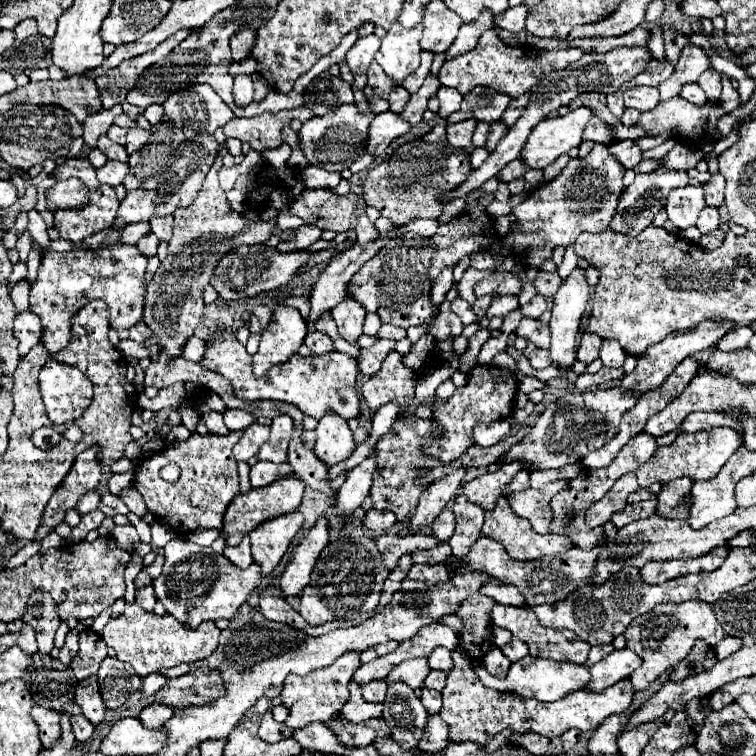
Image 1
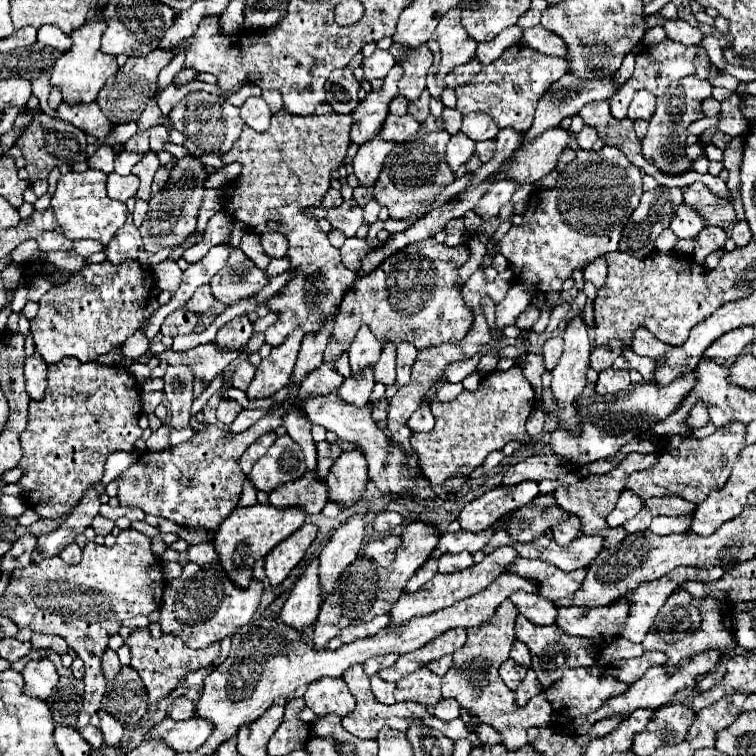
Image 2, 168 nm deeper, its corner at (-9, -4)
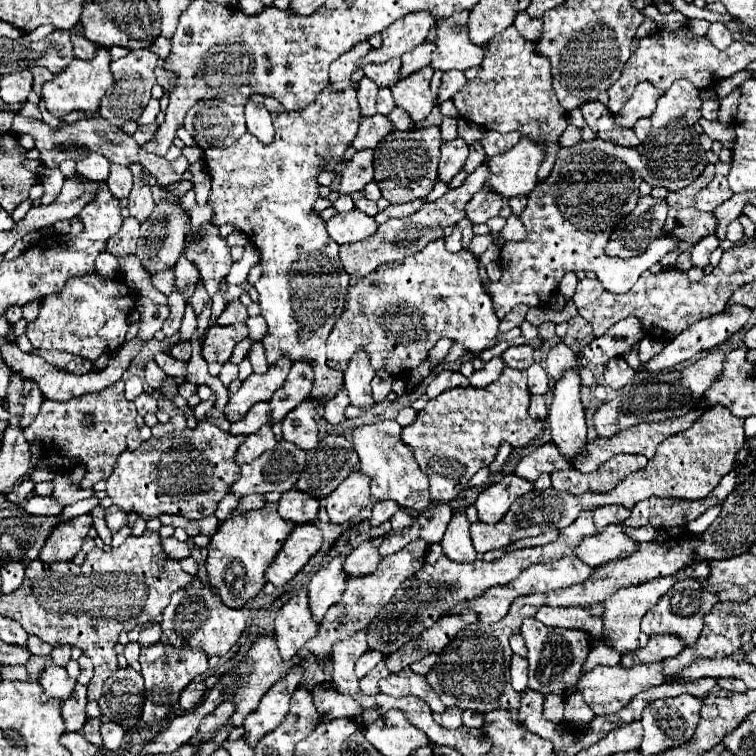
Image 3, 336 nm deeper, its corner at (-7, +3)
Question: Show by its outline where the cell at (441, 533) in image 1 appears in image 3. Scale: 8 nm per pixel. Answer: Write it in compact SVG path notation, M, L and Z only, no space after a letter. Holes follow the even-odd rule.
M506 475L502 481L486 487L474 503L478 509L478 521L498 523L510 505L530 489L534 489L534 485L528 479L516 475Z

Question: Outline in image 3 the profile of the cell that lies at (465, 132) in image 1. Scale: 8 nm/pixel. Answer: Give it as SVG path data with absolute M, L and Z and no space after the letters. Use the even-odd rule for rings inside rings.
M462 137L444 141L442 157L440 157L440 165L438 165L440 181L450 181L462 169L466 157L468 157L468 143L462 141Z

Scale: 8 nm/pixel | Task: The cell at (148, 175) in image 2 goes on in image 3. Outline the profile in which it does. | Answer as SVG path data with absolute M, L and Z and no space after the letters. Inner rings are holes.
M132 163L130 171L134 175L134 189L132 189L130 197L128 197L128 213L142 223L144 219L150 217L152 207L154 207L154 199L152 199L150 185L146 183L144 173L142 173L144 167L140 163Z

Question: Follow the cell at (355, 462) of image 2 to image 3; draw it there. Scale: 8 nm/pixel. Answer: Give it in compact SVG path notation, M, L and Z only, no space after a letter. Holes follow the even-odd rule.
M362 471L350 473L330 495L322 499L332 523L346 523L370 503L370 477Z

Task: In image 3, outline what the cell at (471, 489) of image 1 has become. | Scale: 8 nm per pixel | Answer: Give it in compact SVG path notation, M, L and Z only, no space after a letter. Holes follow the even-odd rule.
M546 443L542 447L538 447L532 455L526 455L520 459L520 463L516 465L516 475L524 477L528 481L536 481L540 473L554 473L554 471L562 471L562 469L570 469L570 463L558 453L558 447L554 447L552 443Z

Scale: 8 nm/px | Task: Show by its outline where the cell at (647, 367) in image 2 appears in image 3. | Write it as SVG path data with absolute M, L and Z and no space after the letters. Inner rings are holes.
M734 305L732 309L722 311L722 313L714 315L714 317L708 317L706 321L698 321L698 323L690 325L690 329L686 329L686 333L680 333L678 337L670 339L658 355L654 355L650 361L644 363L644 369L654 373L654 371L662 371L662 369L672 369L674 365L678 365L682 361L690 361L690 359L698 357L702 351L708 351L708 349L724 343L730 335L734 335L738 329L742 329L746 325L748 317L750 317L750 309Z

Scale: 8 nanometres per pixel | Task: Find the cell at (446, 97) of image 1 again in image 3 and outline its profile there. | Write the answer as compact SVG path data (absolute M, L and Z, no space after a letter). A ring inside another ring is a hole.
M442 117L440 129L442 129L442 139L444 141L454 139L458 135L458 131L456 131L456 117Z

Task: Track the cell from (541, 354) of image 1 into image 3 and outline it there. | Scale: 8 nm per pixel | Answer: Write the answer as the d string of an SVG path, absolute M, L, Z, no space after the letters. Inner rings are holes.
M512 345L502 353L502 357L508 367L518 369L518 371L526 371L534 363L532 353L534 353L534 349L530 345Z

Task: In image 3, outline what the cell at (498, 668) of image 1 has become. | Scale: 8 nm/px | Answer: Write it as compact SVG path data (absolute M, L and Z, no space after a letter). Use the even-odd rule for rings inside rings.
M512 655L512 661L510 661L510 683L512 683L512 687L516 691L526 689L526 685L528 685L528 661L524 657Z

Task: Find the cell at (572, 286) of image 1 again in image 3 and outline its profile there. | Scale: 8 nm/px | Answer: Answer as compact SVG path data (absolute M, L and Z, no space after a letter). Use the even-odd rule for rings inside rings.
M578 367L564 371L560 379L554 381L552 405L548 411L548 425L552 429L552 441L560 449L562 457L574 461L586 443L586 417L580 403L580 375Z

